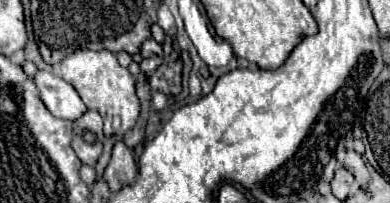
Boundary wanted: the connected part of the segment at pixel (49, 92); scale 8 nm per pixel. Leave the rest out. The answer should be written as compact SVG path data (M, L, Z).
M39 70L35 74L35 84L41 92L41 100L45 102L45 106L49 108L49 112L57 118L63 120L77 120L85 114L85 104L79 98L79 94L75 92L75 88L71 84L67 84L63 78Z

